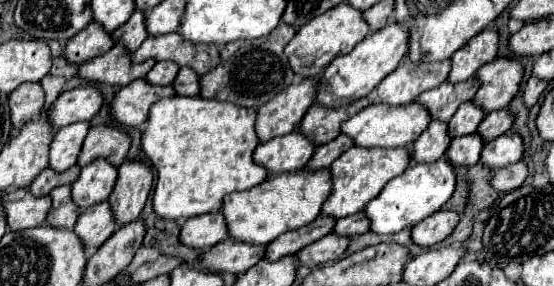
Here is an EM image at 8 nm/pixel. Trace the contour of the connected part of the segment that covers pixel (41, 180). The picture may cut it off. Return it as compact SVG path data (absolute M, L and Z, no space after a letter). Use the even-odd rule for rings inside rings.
M72 166L64 172L56 172L52 168L44 168L36 180L30 184L30 190L34 196L46 196L50 194L50 190L54 190L56 186L62 186L62 184L72 184L76 178L80 176L80 166Z

